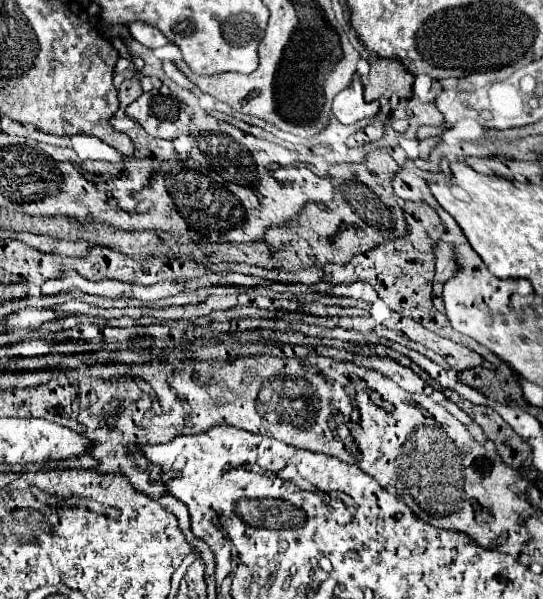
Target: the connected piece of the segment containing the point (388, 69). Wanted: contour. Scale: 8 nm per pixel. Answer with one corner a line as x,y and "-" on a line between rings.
375,59
371,61
371,71
361,77
365,89
365,101
375,101
379,97
389,99
391,95
397,97
411,97
413,75
401,65
397,59

